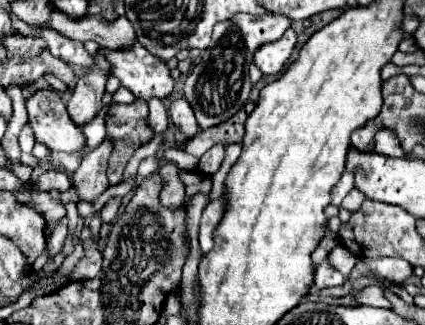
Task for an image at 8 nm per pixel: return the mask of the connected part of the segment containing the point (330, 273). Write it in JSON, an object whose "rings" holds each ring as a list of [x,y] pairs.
{"rings":[[[324,259],[318,267],[316,267],[316,279],[314,279],[314,287],[316,289],[324,289],[324,287],[336,287],[342,285],[346,281],[346,277],[342,273],[338,273],[328,259]]]}

